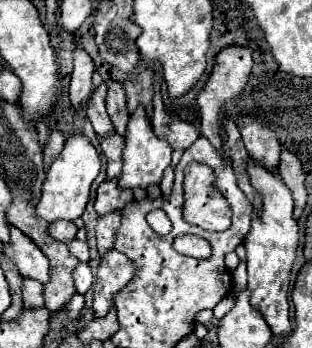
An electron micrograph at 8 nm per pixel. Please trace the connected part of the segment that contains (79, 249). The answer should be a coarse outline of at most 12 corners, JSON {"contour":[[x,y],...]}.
{"contour":[[82,240],[68,242],[70,250],[80,262],[90,260],[90,248]]}

